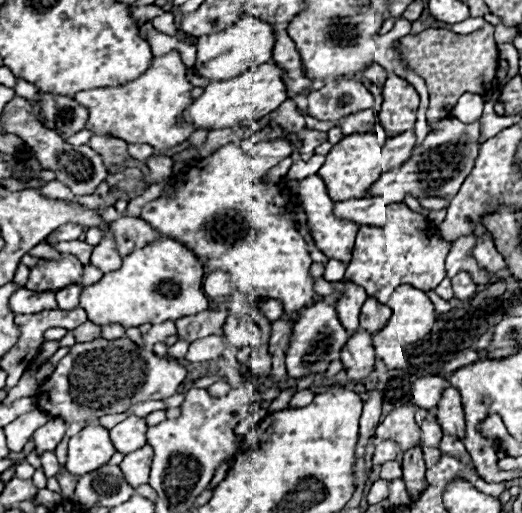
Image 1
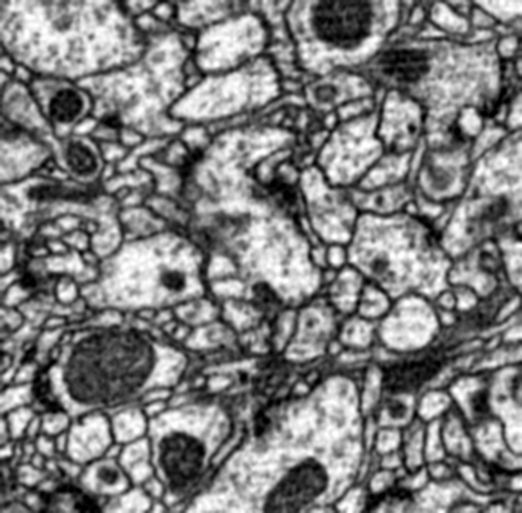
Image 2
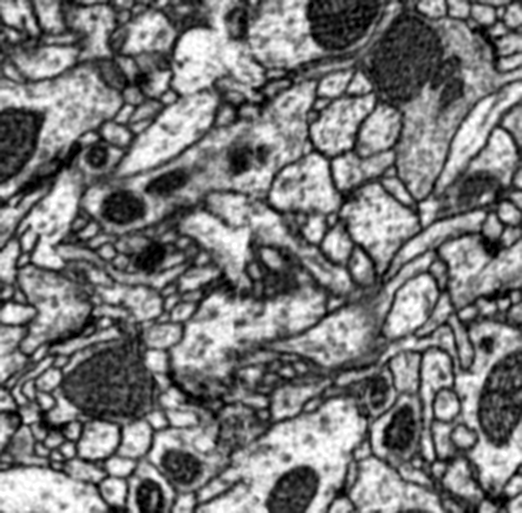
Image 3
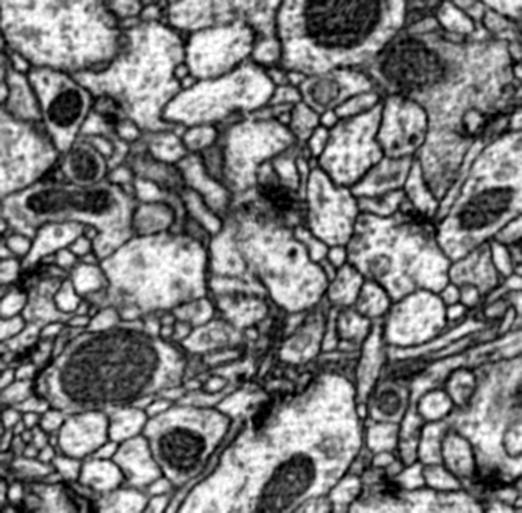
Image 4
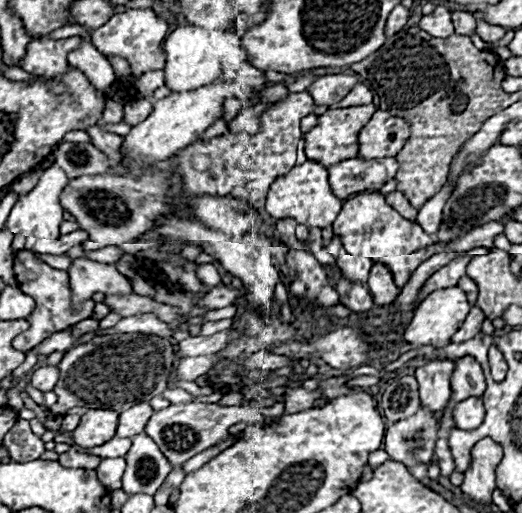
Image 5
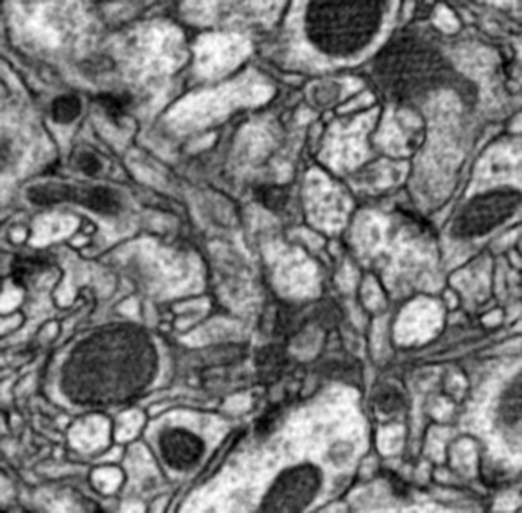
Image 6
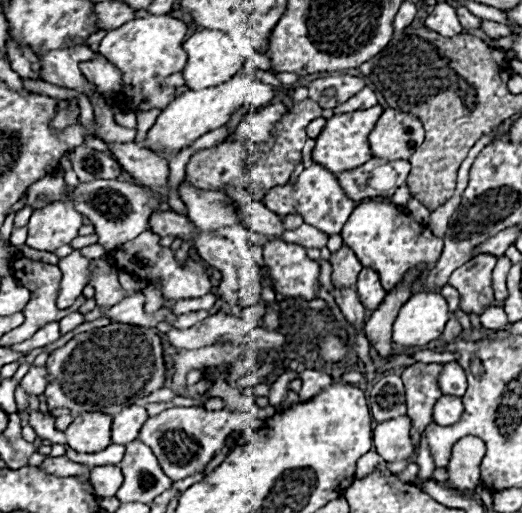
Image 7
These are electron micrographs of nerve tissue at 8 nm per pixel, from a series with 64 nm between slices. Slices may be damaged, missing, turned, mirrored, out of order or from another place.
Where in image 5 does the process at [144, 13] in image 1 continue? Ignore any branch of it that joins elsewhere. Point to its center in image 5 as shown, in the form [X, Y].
[92, 13]

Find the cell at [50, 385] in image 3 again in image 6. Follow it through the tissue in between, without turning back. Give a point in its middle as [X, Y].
[30, 385]

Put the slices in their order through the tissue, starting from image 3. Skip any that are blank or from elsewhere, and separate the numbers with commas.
3, 5, 7, 6, 4, 2, 1

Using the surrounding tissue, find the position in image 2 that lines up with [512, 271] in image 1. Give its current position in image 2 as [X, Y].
[513, 282]

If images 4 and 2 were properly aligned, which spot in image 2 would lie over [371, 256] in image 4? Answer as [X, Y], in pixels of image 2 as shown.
[371, 254]

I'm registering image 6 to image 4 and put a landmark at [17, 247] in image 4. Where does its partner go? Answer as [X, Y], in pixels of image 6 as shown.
[15, 238]

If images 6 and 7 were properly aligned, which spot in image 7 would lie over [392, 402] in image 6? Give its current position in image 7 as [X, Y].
[392, 402]

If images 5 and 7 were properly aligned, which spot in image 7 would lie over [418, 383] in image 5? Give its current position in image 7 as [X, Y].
[402, 382]

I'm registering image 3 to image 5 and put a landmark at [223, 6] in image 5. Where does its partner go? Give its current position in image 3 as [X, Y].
[234, 5]

